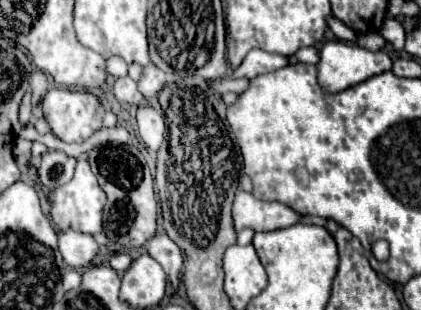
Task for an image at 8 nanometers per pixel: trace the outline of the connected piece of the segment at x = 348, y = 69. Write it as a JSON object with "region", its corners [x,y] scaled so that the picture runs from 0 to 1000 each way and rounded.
{"region":[[[779,135],[770,142],[765,168],[760,168],[760,200],[755,200],[755,265],[774,297],[812,297],[831,277],[846,277],[893,239],[907,239],[917,226],[931,219],[931,194],[917,168],[898,161],[869,161],[850,142],[822,142],[822,135]]]}

